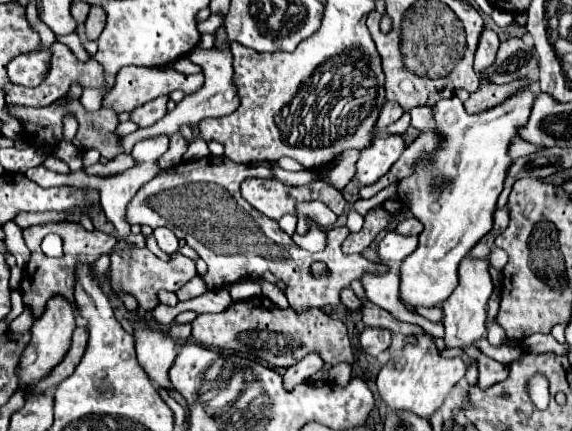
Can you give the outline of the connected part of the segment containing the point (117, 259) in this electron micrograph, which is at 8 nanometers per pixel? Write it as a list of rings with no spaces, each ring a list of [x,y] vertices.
[[[125,248],[121,252],[111,252],[111,278],[113,278],[113,288],[121,288],[127,290],[129,294],[133,294],[139,302],[139,316],[147,316],[149,310],[153,310],[159,300],[157,300],[157,292],[159,290],[169,290],[169,292],[177,292],[179,288],[183,288],[193,276],[197,276],[195,272],[195,262],[181,256],[179,252],[171,254],[169,262],[159,260],[153,252],[149,252],[147,248]]]

